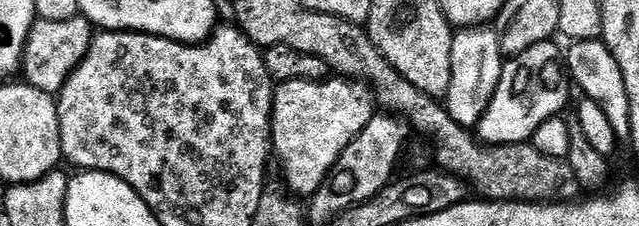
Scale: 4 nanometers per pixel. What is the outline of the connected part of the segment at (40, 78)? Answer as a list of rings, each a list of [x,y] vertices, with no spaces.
[[[84,17],[72,20],[35,21],[26,37],[26,46],[22,49],[21,73],[26,73],[25,81],[51,96],[57,95],[68,80],[68,76],[84,60],[94,40],[95,27]]]

